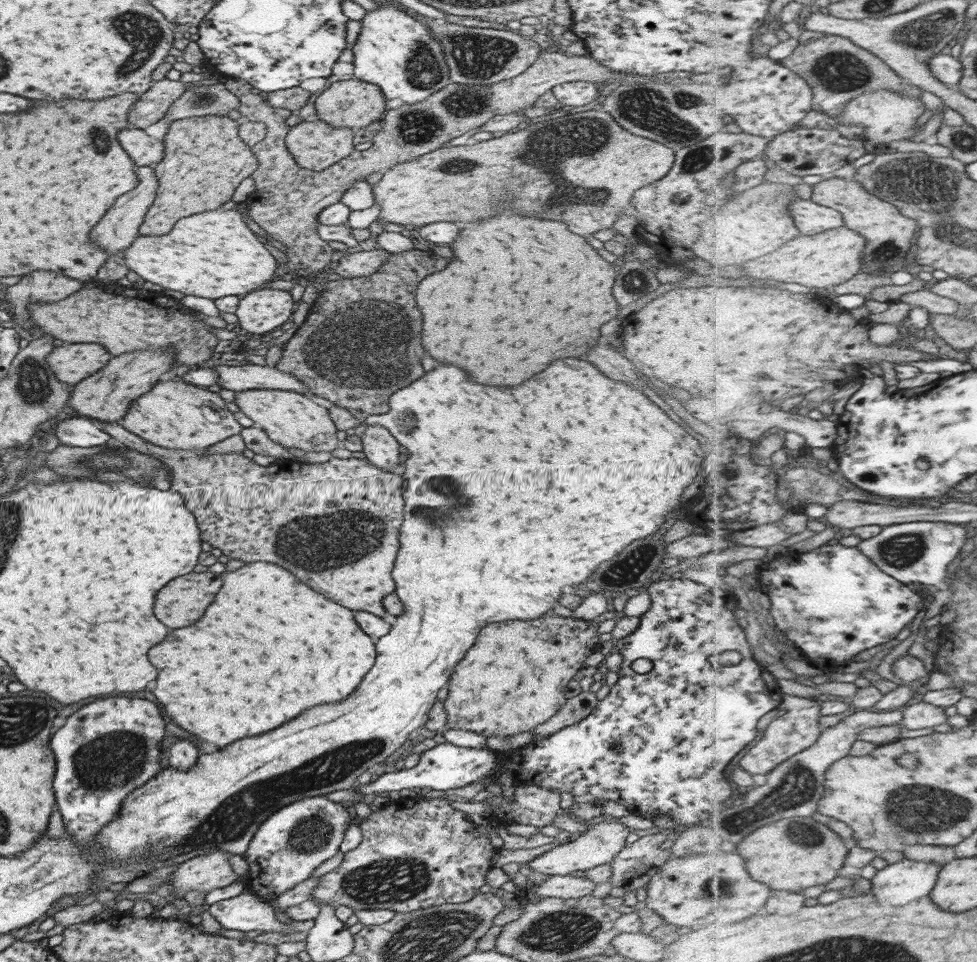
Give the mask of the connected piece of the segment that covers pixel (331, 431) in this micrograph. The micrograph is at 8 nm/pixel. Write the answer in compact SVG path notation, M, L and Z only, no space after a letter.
M245 390L235 393L233 402L239 408L241 413L254 422L254 426L258 426L265 431L269 440L285 447L285 448L299 448L305 453L307 452L331 452L339 447L335 432L337 427L329 418L328 409L319 405L310 397L296 394L295 392L283 390Z

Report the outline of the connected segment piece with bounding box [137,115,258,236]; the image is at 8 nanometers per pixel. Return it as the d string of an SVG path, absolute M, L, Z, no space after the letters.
M227 115L197 116L193 117L193 122L191 118L185 118L169 124L163 142L163 158L161 164L155 166L159 186L155 200L137 230L137 236L167 234L167 230L179 218L215 210L217 206L225 204L235 186L257 168L258 162L253 152L237 136L237 124L223 116Z

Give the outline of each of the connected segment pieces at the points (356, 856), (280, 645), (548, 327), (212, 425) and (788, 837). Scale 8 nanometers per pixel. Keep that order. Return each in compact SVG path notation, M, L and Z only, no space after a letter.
M414 798L400 799L397 802L380 803L380 808L377 812L371 813L363 821L357 821L357 826L361 829L361 841L357 847L343 853L343 860L341 860L341 864L335 870L331 870L331 872L327 872L319 877L319 881L315 888L313 888L310 898L319 905L327 904L327 906L331 906L333 909L337 908L337 906L347 906L353 912L355 910L381 910L383 908L385 910L392 910L394 913L406 913L432 906L455 905L467 902L473 895L477 894L478 888L481 888L485 884L485 875L492 867L491 857L496 853L497 849L490 844L489 838L478 838L472 834L472 829L470 828L472 826L471 820L463 812L450 808L448 806L449 800L450 798L429 800Z
M253 562L221 578L223 586L201 620L171 630L157 650L155 646L149 650L149 662L157 668L155 700L173 724L197 736L199 742L211 742L219 750L239 738L269 732L307 708L341 702L373 666L373 639L353 622L353 612L309 590L287 570L269 562Z
M503 212L499 216L489 218L487 222L475 224L475 228L471 228L469 232L459 232L459 236L451 242L451 248L453 248L453 260L441 272L429 274L425 280L421 279L418 282L414 300L417 300L417 306L419 306L421 316L423 316L423 324L421 324L421 346L423 346L423 350L433 360L437 360L439 364L453 364L459 370L467 372L467 378L471 378L471 382L479 382L483 386L517 386L519 382L523 382L523 380L531 378L533 374L545 370L549 366L549 362L553 362L553 360L583 358L583 354L593 344L597 344L595 340L599 338L601 324L609 322L611 318L615 318L619 314L621 306L617 306L613 296L611 296L611 284L613 284L617 269L613 268L609 262L601 260L595 254L595 250L581 236L575 236L575 234L567 232L565 224L561 224L561 222L531 220L531 218L511 216L511 214Z
M181 380L157 382L141 398L135 398L135 402L131 401L127 407L127 414L117 422L119 426L149 444L179 450L205 449L231 435L238 434L242 428L219 394Z
M793 818L777 820L757 828L733 848L747 858L747 871L755 874L755 880L765 882L774 890L790 890L801 893L805 888L834 881L847 865L850 850L847 842L819 822L795 822Z

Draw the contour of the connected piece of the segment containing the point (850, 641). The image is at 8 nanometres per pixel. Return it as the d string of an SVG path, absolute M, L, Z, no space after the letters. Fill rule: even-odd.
M821 546L807 554L773 559L765 568L759 573L771 600L793 598L791 604L773 602L771 614L779 631L783 630L792 644L799 644L796 647L806 658L824 658L830 664L852 662L857 654L895 640L928 604L906 583L873 564L857 546ZM793 566L803 574L793 574Z

